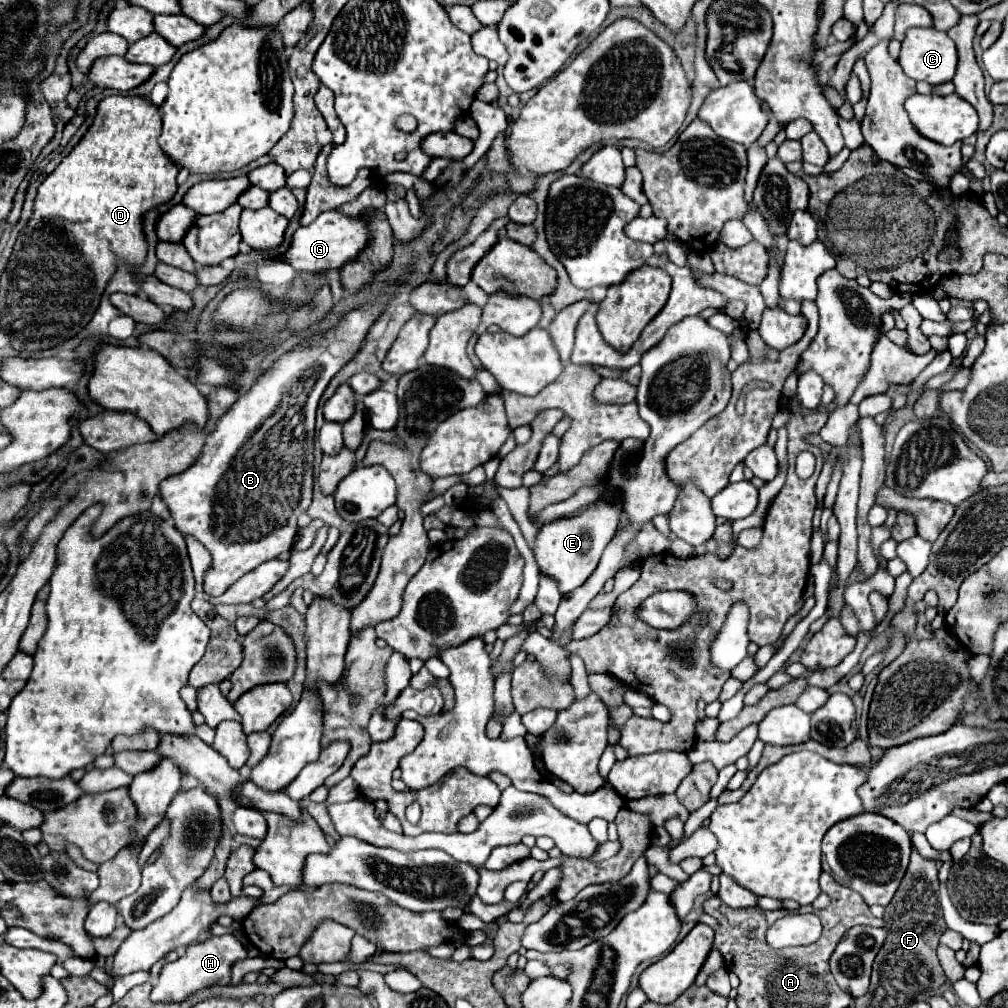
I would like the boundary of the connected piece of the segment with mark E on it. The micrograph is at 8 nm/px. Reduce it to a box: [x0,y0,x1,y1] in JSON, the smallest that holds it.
[535,498,625,594]

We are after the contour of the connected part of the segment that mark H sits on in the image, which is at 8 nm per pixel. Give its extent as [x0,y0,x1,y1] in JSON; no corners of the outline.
[151,934,247,1002]

